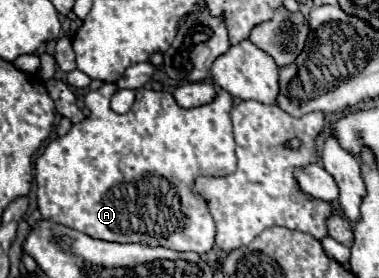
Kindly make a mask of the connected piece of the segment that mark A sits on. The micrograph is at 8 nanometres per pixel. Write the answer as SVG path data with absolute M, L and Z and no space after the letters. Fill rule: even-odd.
M142 87L136 91L132 109L118 115L110 109L110 91L90 91L86 95L90 115L82 123L72 125L64 137L54 139L36 161L36 197L42 217L102 241L160 245L174 251L208 255L214 247L216 225L206 199L194 193L194 181L202 175L224 177L236 169L230 123L232 105L234 101L224 89L218 89L214 101L206 105L182 109L172 93Z

